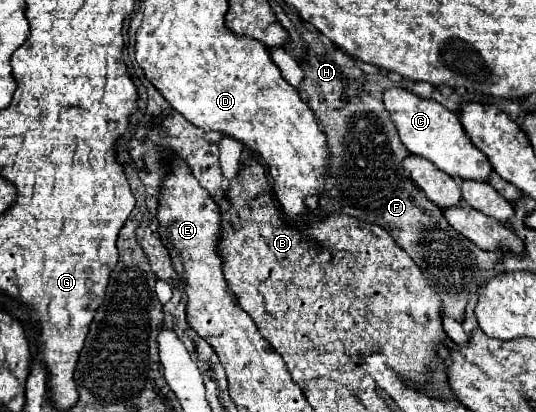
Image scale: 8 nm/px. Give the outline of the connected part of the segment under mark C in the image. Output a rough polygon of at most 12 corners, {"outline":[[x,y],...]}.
{"outline":[[391,87],[385,109],[403,145],[459,179],[487,181],[491,163],[459,117]]}

